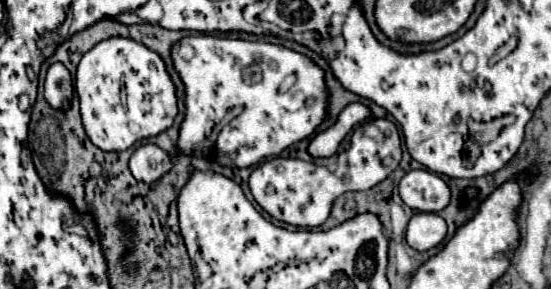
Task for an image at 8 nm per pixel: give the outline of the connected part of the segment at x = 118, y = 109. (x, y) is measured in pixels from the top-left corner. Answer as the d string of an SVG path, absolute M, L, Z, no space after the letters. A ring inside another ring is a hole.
M105 39L89 53L85 53L77 65L75 91L79 95L82 123L88 138L95 146L107 152L124 151L137 139L159 135L173 125L177 115L175 85L167 75L165 63L159 55L153 55L153 51L149 51L143 43L133 39ZM121 81L125 85L125 107L122 107L120 100Z

